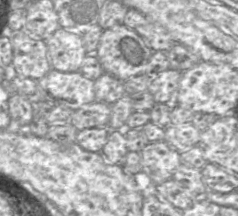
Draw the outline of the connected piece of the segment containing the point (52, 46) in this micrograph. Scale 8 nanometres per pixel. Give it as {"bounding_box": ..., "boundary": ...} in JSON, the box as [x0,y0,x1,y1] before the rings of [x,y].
{"bounding_box":[45,29,87,72],"boundary":[[[57,29],[45,40],[51,69],[61,72],[77,72],[87,55],[81,34]]]}

